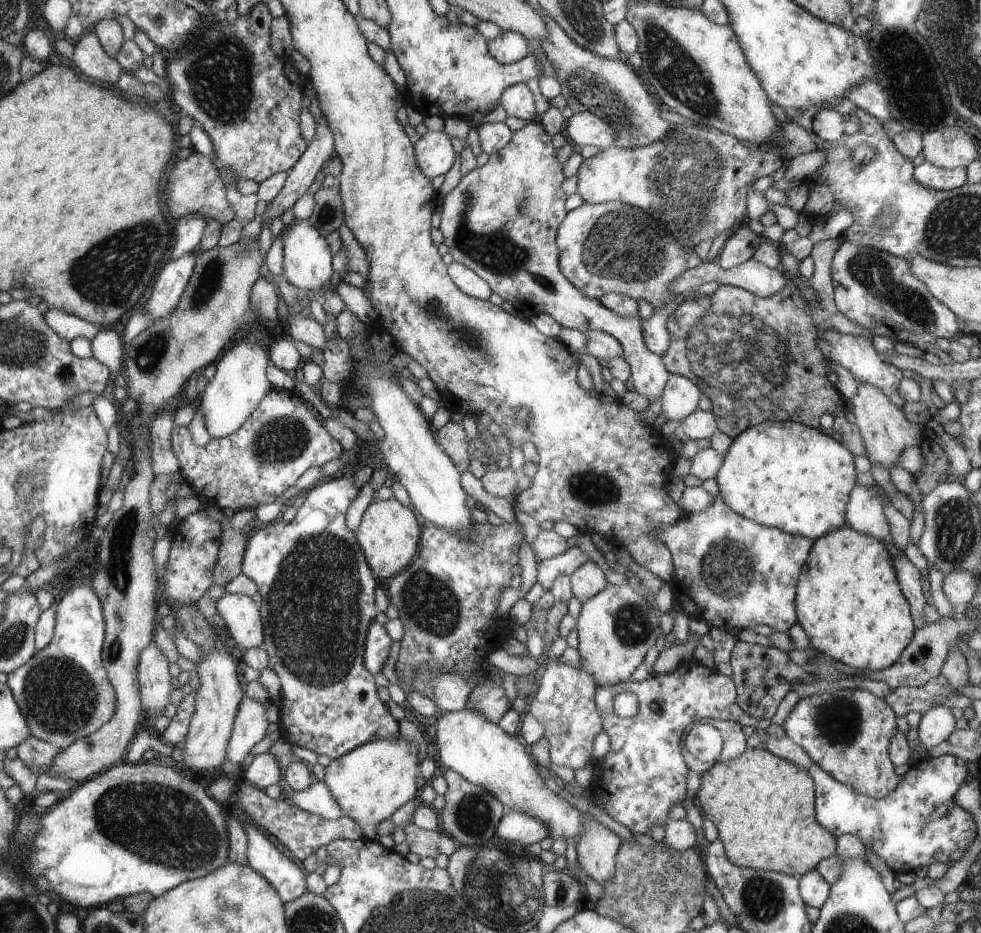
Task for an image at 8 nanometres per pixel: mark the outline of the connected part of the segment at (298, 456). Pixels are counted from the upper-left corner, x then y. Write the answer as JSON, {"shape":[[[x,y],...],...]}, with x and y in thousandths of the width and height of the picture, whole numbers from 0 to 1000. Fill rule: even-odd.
{"shape":[[[276,416],[241,463],[228,469],[215,469],[211,477],[205,479],[198,476],[191,457],[179,457],[175,462],[174,477],[182,493],[183,508],[188,517],[197,523],[199,531],[209,535],[215,543],[226,550],[240,551],[247,546],[259,547],[262,553],[254,562],[261,561],[262,564],[268,563],[263,555],[264,542],[279,538],[279,532],[285,532],[292,527],[292,523],[300,521],[302,514],[316,499],[328,499],[349,487],[347,475],[334,465],[331,457],[322,451],[318,442],[312,437],[310,429],[302,426],[299,419],[285,416]]]}

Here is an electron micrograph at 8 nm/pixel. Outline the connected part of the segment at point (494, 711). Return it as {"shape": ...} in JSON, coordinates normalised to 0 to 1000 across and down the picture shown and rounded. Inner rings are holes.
{"shape":[[[499,729],[480,740],[476,757],[489,762],[501,775],[507,776],[512,766],[520,760],[513,736]]]}

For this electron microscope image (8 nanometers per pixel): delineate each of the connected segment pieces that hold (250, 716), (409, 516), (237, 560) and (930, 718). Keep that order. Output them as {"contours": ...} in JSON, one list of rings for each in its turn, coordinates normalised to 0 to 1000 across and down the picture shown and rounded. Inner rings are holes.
{"contours":[[[[251,745],[242,761],[238,787],[233,793],[232,815],[247,818],[257,801],[271,790],[275,774],[269,753]]],[[[402,534],[394,537],[379,537],[373,544],[362,572],[368,588],[373,593],[373,602],[379,608],[381,615],[389,622],[400,621],[400,617],[404,617],[410,609],[418,605],[424,592],[428,592],[426,579],[429,579],[429,574],[426,555],[418,544],[414,544]]],[[[230,565],[226,569],[224,589],[216,612],[218,626],[229,629],[246,614],[248,594],[252,577],[247,567],[238,568]]],[[[964,756],[945,761],[936,776],[936,791],[945,805],[961,796],[976,780],[976,772]]]]}

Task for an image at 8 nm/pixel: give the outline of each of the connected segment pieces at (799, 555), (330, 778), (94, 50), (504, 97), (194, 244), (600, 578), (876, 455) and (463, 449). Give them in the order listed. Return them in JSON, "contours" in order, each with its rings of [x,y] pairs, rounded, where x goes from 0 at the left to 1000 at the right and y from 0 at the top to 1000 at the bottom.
{"contours":[[[[733,532],[718,547],[700,550],[685,562],[668,565],[664,578],[673,578],[685,593],[687,615],[683,628],[690,647],[701,660],[720,667],[723,672],[755,676],[773,669],[800,678],[812,668],[810,635],[829,579],[782,565],[749,550]]],[[[407,789],[406,792],[377,794],[349,811],[338,814],[331,821],[329,837],[352,875],[361,878],[368,885],[371,898],[386,902],[388,896],[384,893],[384,885],[424,853],[424,834],[424,800]]],[[[91,33],[81,40],[76,45],[76,53],[72,60],[73,69],[90,84],[106,88],[106,90],[118,90],[120,84],[126,77],[117,62],[112,62],[100,40]]],[[[534,88],[516,94],[511,101],[509,113],[517,120],[517,124],[533,126],[537,132],[548,126],[544,102]]],[[[202,227],[178,237],[177,251],[180,253],[180,262],[173,268],[170,282],[202,268],[209,242],[210,234],[202,229]]],[[[602,600],[582,615],[583,637],[592,646],[614,635],[621,626],[618,622],[618,613]]],[[[875,408],[874,422],[867,428],[869,444],[872,454],[879,466],[884,490],[891,498],[899,498],[902,503],[909,502],[911,497],[918,497],[918,487],[926,479],[937,478],[944,465],[940,454],[929,453],[918,441],[916,435],[908,432],[900,420],[887,411]]],[[[457,451],[444,462],[446,476],[455,482],[458,490],[464,495],[472,507],[477,502],[477,472],[471,454]]]]}

